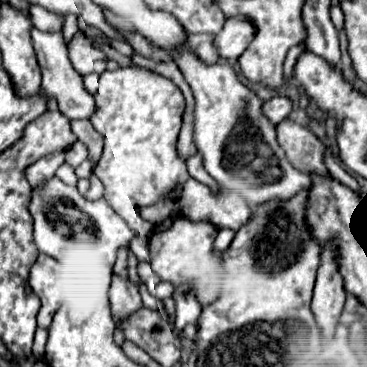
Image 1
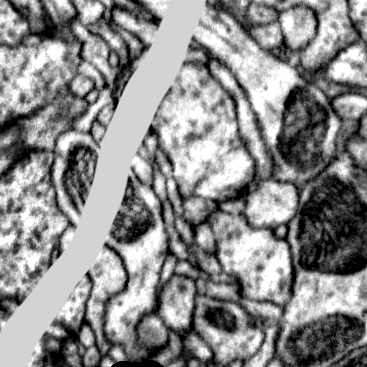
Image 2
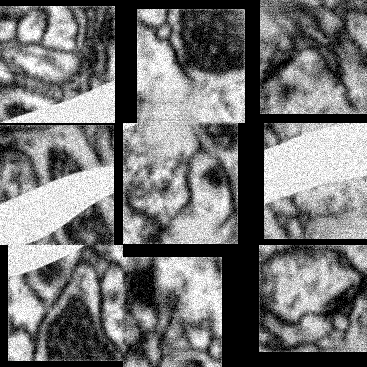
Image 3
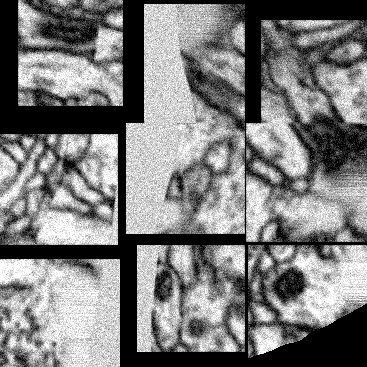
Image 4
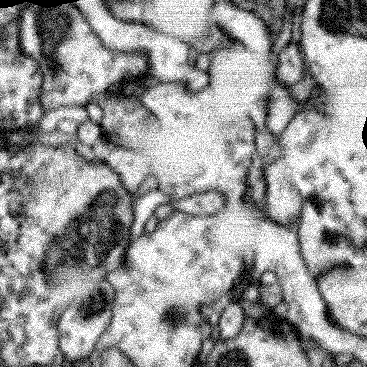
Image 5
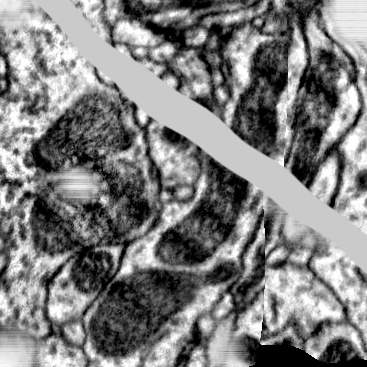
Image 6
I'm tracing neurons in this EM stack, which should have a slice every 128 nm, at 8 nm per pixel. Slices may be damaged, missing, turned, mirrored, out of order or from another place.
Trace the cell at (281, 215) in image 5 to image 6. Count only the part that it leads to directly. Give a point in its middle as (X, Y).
(324, 186)

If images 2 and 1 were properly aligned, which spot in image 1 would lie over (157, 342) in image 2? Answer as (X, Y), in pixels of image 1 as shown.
(111, 365)

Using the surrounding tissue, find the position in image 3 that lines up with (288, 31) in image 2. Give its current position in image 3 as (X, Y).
(11, 44)

